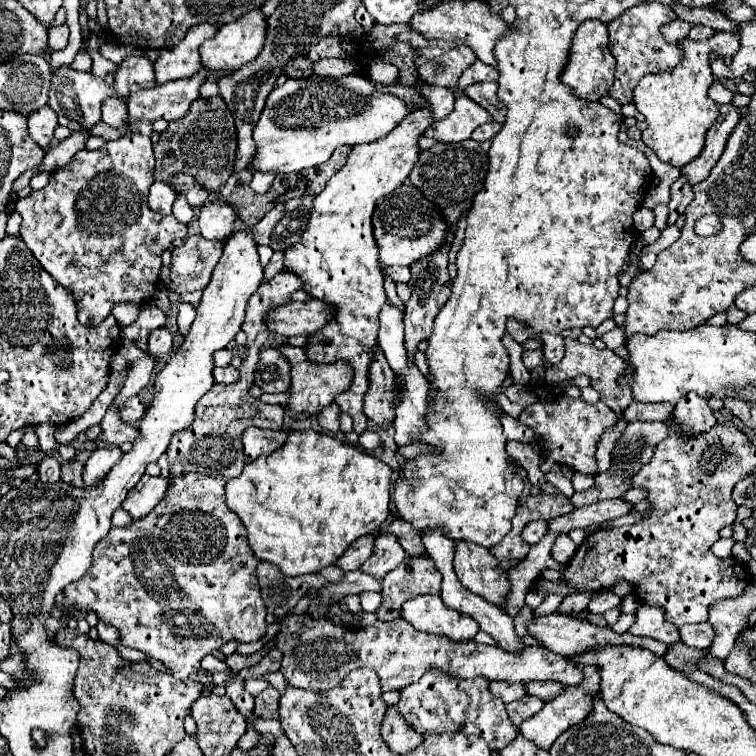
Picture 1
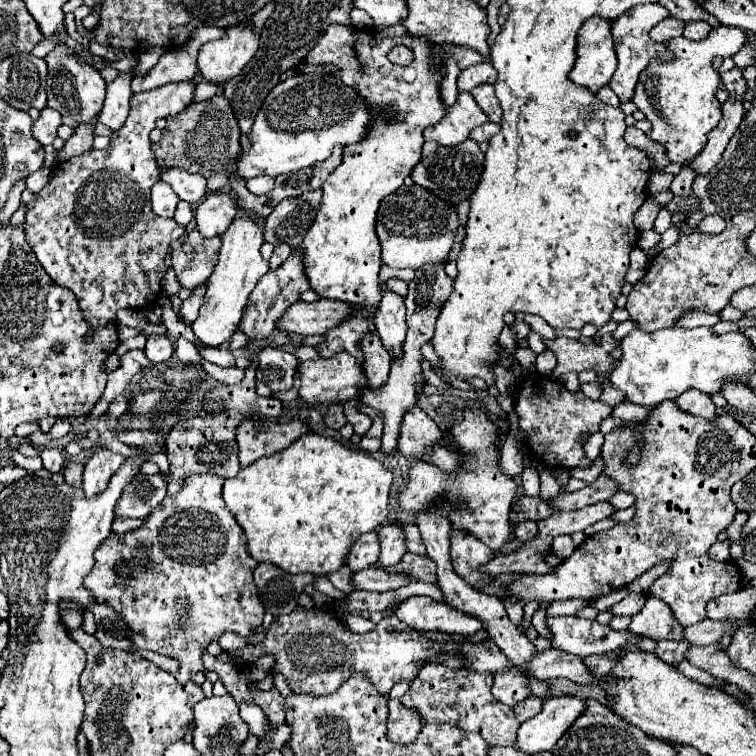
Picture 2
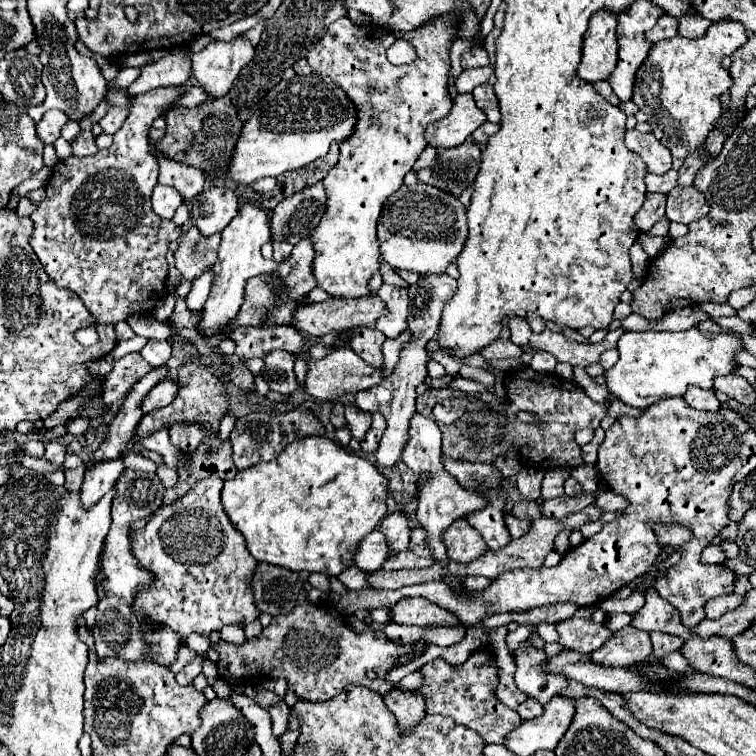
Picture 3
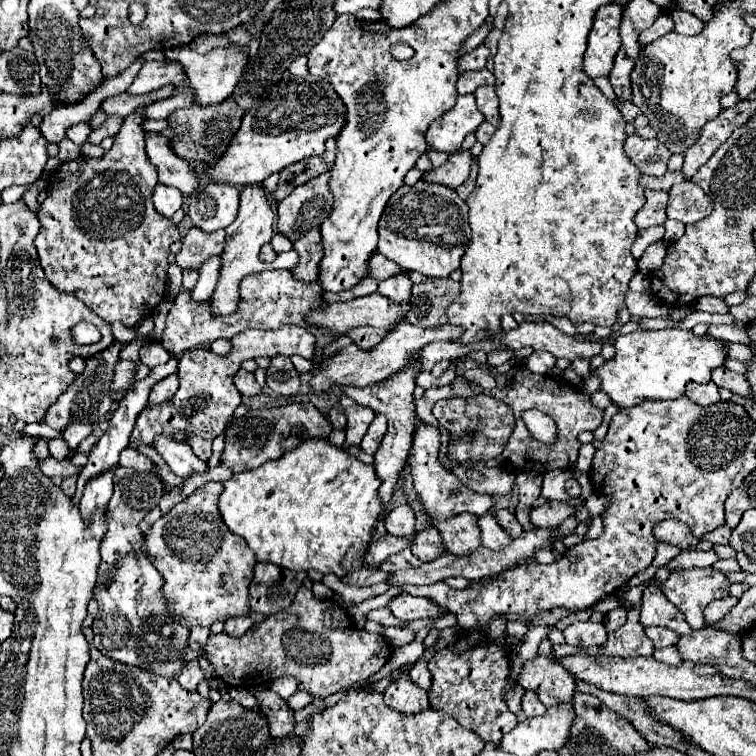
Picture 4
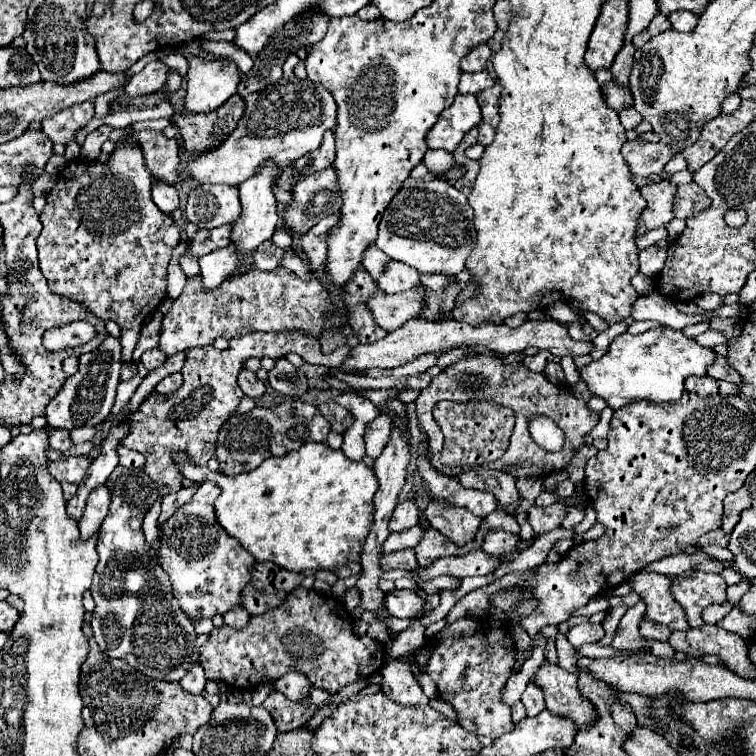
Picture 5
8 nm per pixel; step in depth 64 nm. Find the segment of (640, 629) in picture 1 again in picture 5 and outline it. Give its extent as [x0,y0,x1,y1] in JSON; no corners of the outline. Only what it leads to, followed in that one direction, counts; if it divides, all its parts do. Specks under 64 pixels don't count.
[628,570,688,630]

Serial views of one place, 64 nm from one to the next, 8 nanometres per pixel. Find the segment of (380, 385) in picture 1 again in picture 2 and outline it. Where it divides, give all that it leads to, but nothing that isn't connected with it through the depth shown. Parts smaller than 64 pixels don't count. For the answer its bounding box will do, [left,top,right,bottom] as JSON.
[358,332,390,386]

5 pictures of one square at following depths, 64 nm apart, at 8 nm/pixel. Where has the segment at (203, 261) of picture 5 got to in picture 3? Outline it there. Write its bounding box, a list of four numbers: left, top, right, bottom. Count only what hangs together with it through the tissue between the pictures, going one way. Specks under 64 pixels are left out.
[186,268,214,310]

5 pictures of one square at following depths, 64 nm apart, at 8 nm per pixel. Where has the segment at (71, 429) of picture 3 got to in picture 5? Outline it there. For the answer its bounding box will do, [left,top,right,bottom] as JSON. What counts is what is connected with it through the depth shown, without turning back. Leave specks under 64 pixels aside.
[72,426,96,444]

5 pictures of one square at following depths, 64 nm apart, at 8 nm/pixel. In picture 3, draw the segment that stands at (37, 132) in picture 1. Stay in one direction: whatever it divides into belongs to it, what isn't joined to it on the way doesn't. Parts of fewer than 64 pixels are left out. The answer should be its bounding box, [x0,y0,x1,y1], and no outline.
[36,110,70,144]

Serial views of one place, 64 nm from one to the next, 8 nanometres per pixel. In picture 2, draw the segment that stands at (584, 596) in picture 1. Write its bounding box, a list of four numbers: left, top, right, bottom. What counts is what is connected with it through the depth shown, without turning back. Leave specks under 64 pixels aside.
[546,600,588,616]

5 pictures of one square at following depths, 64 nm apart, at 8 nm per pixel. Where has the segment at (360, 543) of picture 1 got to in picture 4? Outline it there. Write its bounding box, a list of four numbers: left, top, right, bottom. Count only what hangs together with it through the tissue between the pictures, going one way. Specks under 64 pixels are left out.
[364,534,414,568]

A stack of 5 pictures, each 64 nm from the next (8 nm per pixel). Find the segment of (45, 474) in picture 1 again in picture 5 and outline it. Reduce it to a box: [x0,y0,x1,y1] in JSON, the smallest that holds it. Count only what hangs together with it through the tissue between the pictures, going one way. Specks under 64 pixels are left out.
[50,428,72,452]

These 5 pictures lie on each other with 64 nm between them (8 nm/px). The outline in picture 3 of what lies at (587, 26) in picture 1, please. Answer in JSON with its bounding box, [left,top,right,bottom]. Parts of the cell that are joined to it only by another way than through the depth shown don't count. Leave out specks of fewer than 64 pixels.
[578,10,618,82]

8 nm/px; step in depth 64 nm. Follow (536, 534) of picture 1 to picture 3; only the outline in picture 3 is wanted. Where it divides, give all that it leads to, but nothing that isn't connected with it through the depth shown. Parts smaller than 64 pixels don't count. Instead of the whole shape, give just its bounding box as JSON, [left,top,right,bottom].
[504,514,530,538]

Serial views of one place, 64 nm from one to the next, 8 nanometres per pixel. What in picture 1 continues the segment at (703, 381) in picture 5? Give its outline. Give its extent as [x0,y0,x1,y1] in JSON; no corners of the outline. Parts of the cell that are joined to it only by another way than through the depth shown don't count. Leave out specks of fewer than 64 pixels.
[674,392,716,434]

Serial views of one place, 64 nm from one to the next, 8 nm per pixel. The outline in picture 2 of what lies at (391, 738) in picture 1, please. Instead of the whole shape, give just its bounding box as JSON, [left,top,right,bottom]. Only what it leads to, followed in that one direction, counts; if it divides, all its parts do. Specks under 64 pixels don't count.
[388,698,422,744]

